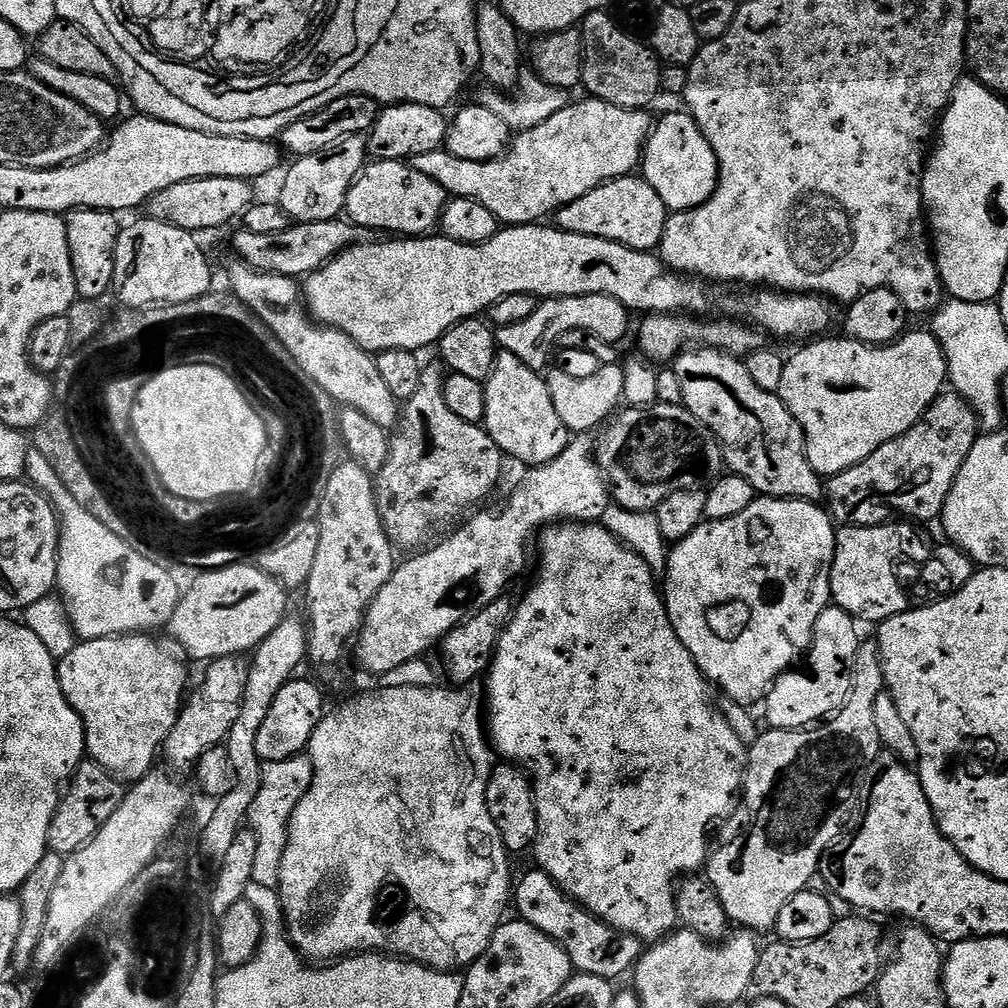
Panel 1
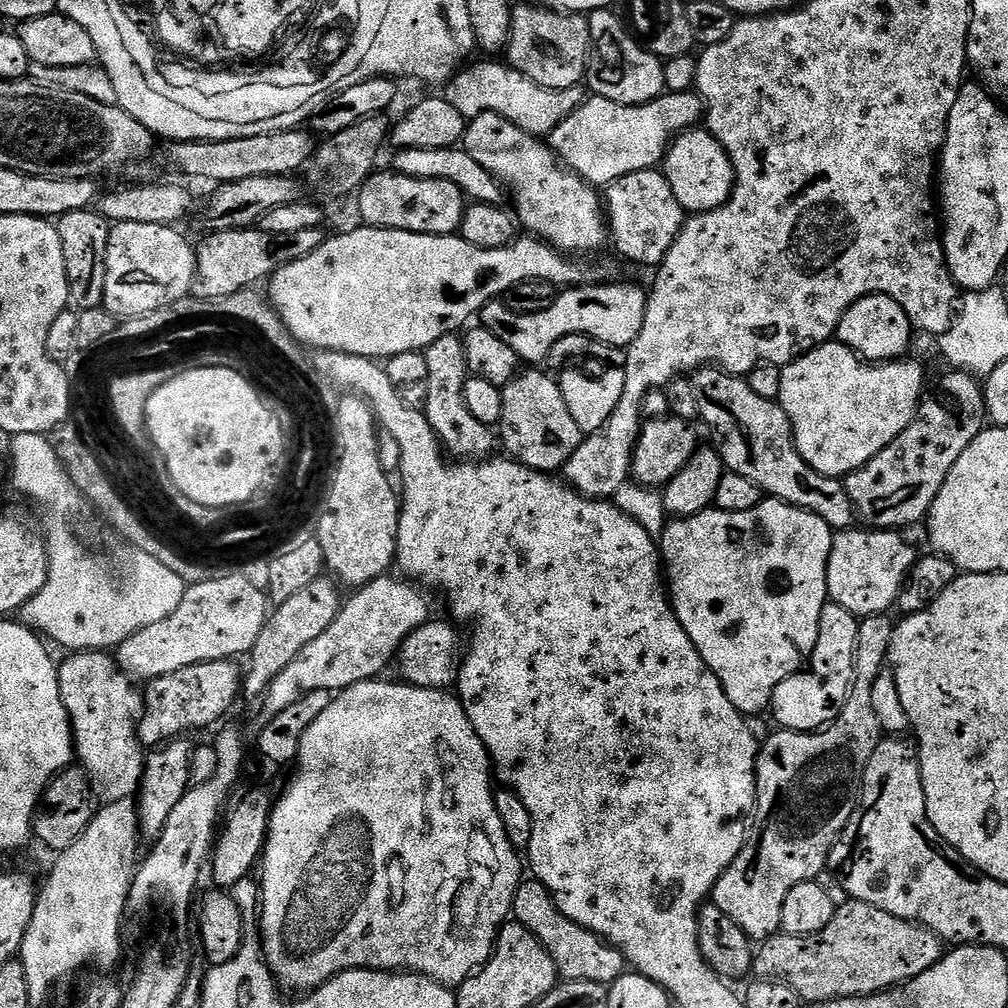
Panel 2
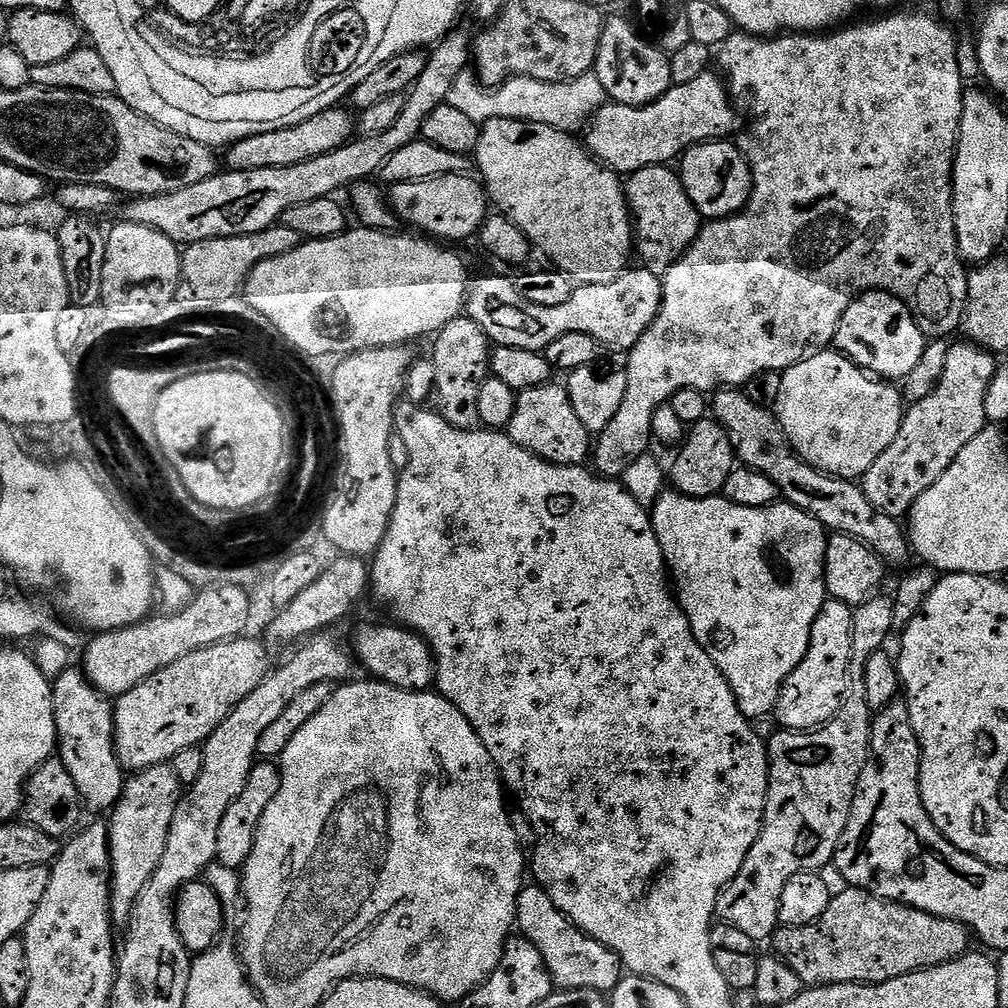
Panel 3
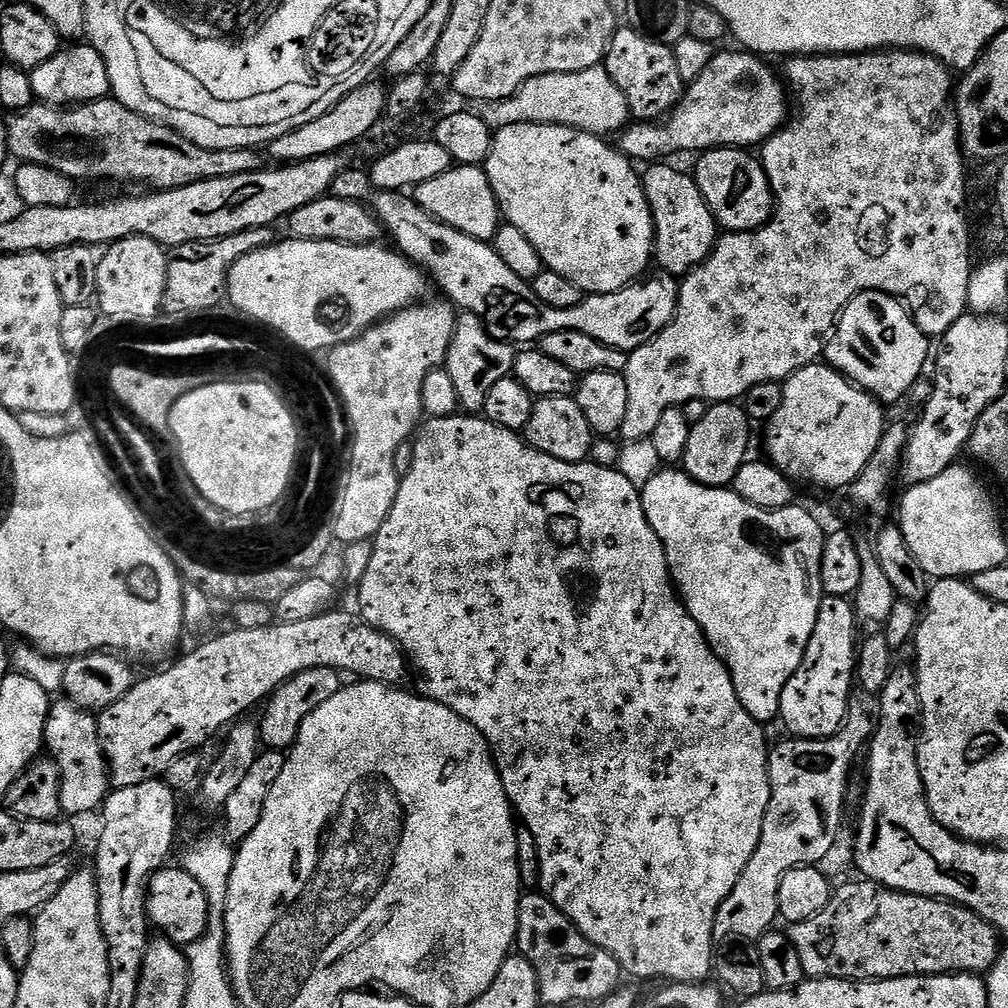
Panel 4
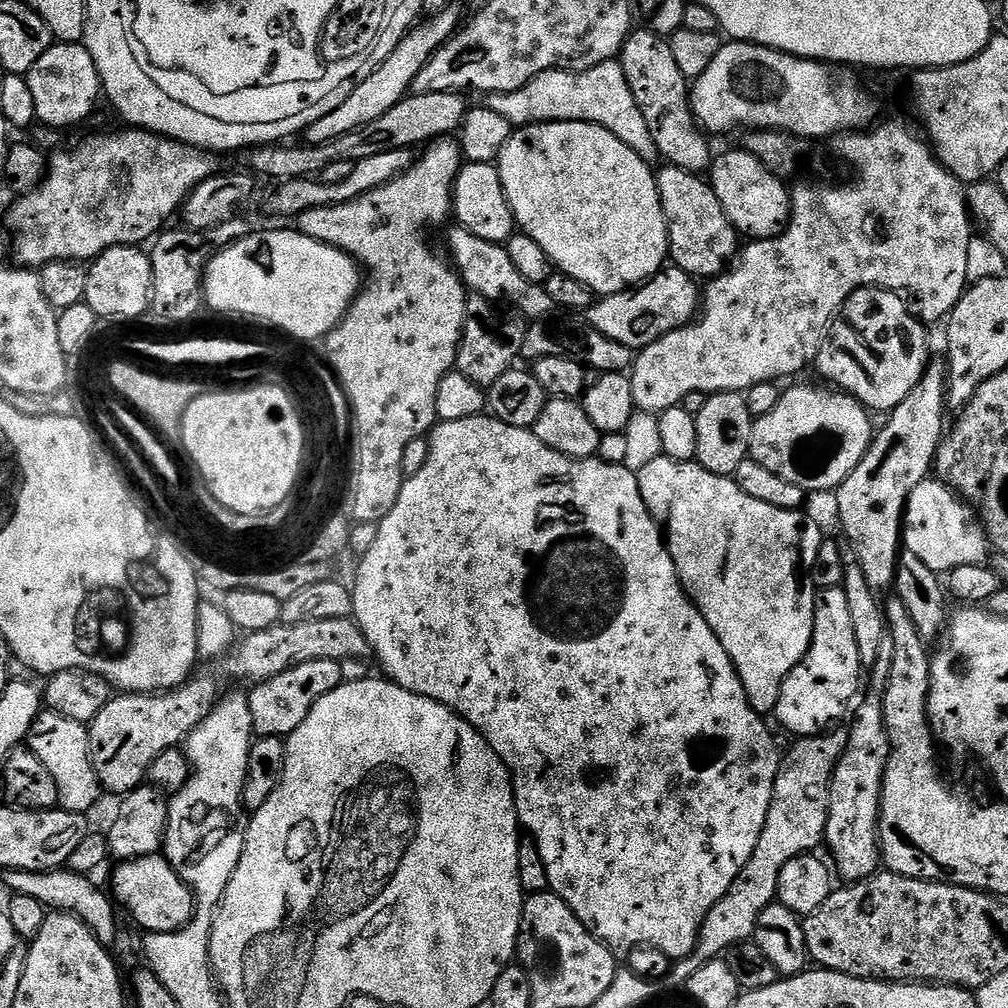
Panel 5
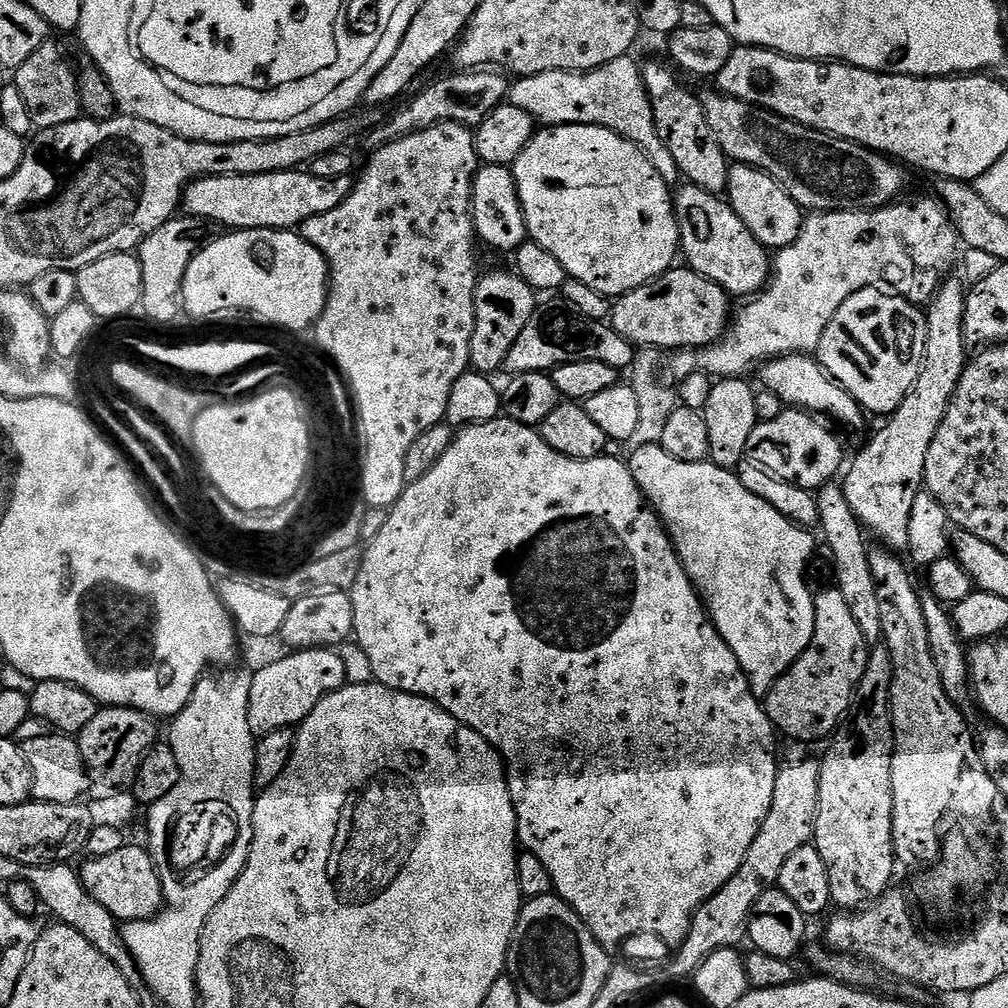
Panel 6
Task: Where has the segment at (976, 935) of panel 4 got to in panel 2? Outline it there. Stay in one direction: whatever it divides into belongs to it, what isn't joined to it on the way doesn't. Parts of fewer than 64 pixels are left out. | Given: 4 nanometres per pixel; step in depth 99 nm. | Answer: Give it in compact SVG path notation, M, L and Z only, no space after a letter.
M849 899L839 905L830 918L830 926L819 934L809 936L786 936L777 934L759 945L754 956L754 972L761 980L776 980L779 984L788 984L790 990L800 995L805 1005L815 1006L818 1002L841 1000L851 996L875 996L877 992L887 992L897 986L903 986L915 976L922 975L930 966L934 966L945 955L946 948L940 937L929 928L920 924L911 924L908 920L894 918L878 906Z

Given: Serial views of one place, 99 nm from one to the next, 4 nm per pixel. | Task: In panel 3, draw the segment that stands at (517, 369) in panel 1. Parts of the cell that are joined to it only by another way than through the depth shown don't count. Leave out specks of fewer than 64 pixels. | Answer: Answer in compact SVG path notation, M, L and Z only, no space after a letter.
M549 382L542 386L534 386L530 390L519 393L516 397L514 408L514 418L510 418L506 429L508 436L518 446L533 452L538 458L542 458L551 464L571 464L580 466L585 463L584 459L589 459L594 448L594 436L582 426L582 421L578 419L578 413L574 410L574 402L570 402L570 394L563 383Z

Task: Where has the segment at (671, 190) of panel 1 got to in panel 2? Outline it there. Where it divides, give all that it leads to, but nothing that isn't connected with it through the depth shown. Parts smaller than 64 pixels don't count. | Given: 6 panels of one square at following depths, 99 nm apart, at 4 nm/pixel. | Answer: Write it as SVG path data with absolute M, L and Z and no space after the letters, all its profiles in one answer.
M697 126L672 141L662 165L664 177L674 190L674 198L684 207L685 213L695 214L721 208L732 196L736 185L736 171L726 150L716 141L711 132Z

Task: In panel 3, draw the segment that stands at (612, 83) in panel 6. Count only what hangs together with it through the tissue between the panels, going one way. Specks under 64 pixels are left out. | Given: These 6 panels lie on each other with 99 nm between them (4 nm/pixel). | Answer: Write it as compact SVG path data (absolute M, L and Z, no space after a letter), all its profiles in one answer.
M469 70L458 74L453 88L450 89L447 103L461 114L474 118L474 122L481 126L498 118L510 118L522 122L538 122L559 132L576 134L580 127L581 131L591 121L600 108L609 103L609 99L606 90L602 90L602 82L598 82L595 74L549 84L538 78L513 76L496 88L487 88L480 83L480 77L475 71Z

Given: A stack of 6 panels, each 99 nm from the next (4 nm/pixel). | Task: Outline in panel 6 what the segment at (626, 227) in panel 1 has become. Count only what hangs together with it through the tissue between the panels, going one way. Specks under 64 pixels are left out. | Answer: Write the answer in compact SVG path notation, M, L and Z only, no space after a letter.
M689 183L679 191L675 193L674 203L683 263L710 282L722 286L733 297L757 295L770 279L772 260L769 249L764 248L750 230L746 230L742 218L734 214L727 199Z

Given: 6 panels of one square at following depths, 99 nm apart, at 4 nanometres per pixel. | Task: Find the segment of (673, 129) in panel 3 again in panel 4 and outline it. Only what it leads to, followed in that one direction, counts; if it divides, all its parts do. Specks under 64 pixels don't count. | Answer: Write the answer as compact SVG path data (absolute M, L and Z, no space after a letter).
M747 50L736 51L740 52L717 51L710 64L702 70L702 74L698 74L696 80L685 87L683 98L667 118L659 122L629 123L618 136L620 151L633 162L641 162L640 160L660 162L665 158L672 158L668 156L674 155L675 152L703 154L710 148L752 150L779 132L790 116L790 96L786 91L785 81L778 75L777 69L775 72L768 65L771 63L765 62L759 55Z

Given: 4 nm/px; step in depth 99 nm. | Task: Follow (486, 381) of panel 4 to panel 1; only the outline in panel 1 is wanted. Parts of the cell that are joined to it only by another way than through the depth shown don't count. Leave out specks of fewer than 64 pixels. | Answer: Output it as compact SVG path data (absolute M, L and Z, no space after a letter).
M425 363L421 367L418 390L414 390L412 397L403 405L398 427L390 440L386 464L374 476L380 517L386 534L397 549L419 549L419 544L439 524L448 524L458 519L467 508L482 503L495 490L500 480L500 471L506 463L504 453L481 425L466 422L458 418L454 410L450 410L444 393L446 372L439 363L436 364Z

